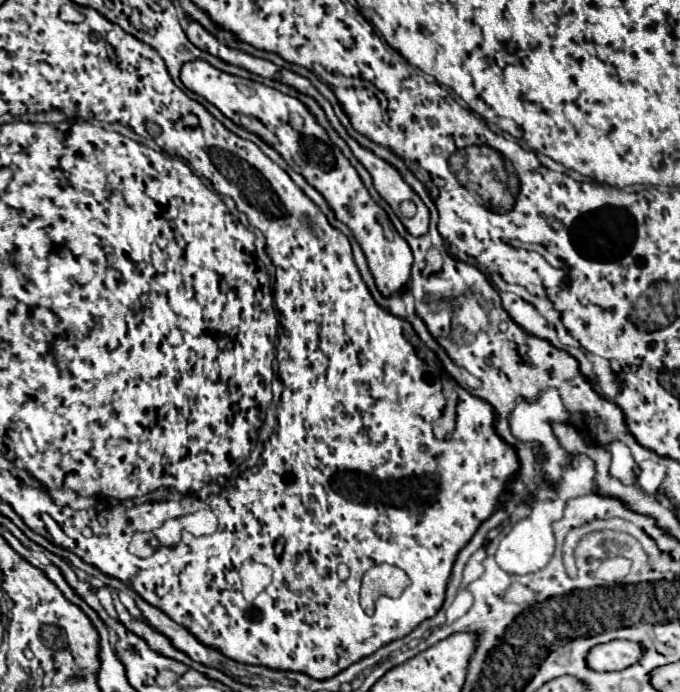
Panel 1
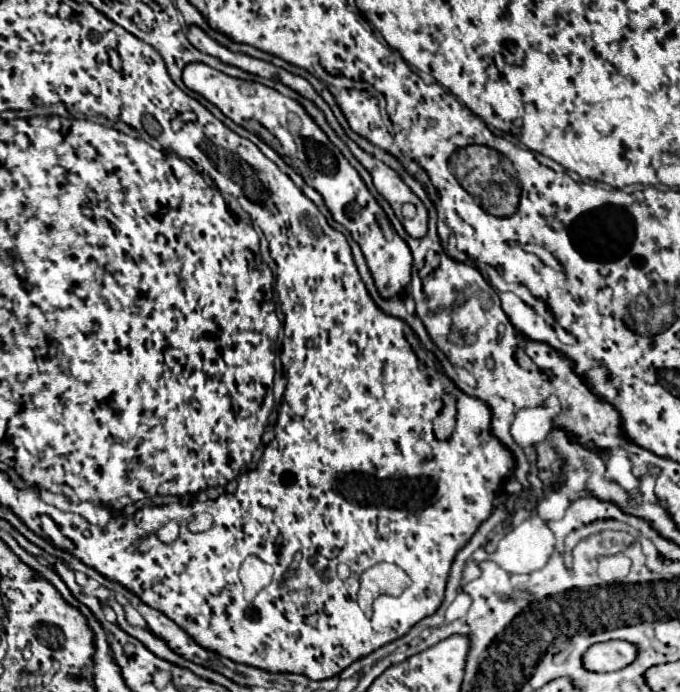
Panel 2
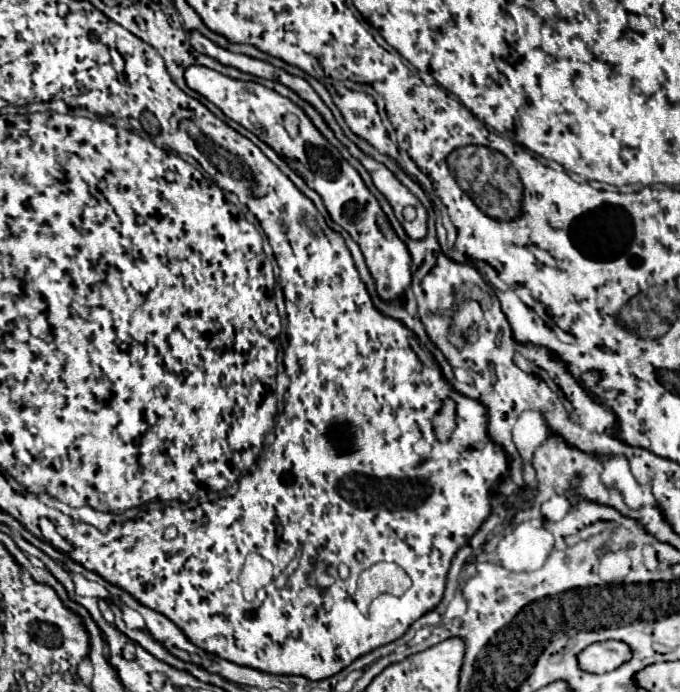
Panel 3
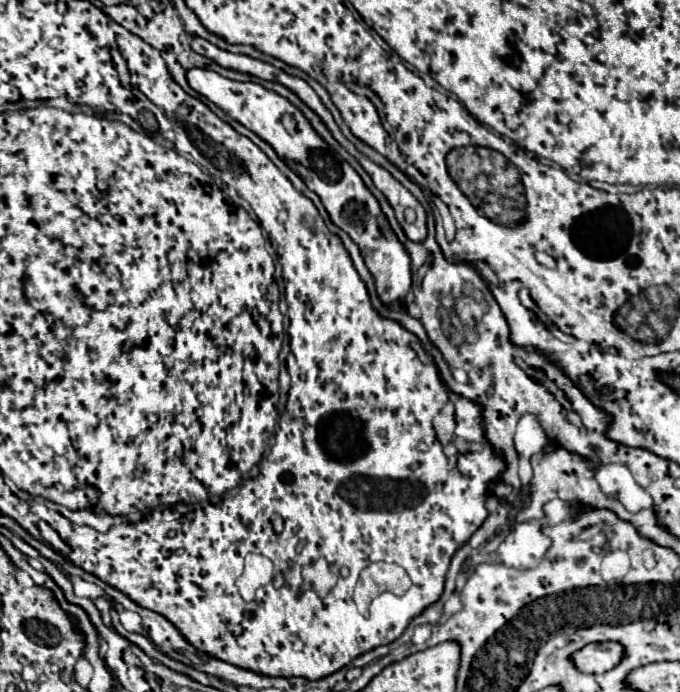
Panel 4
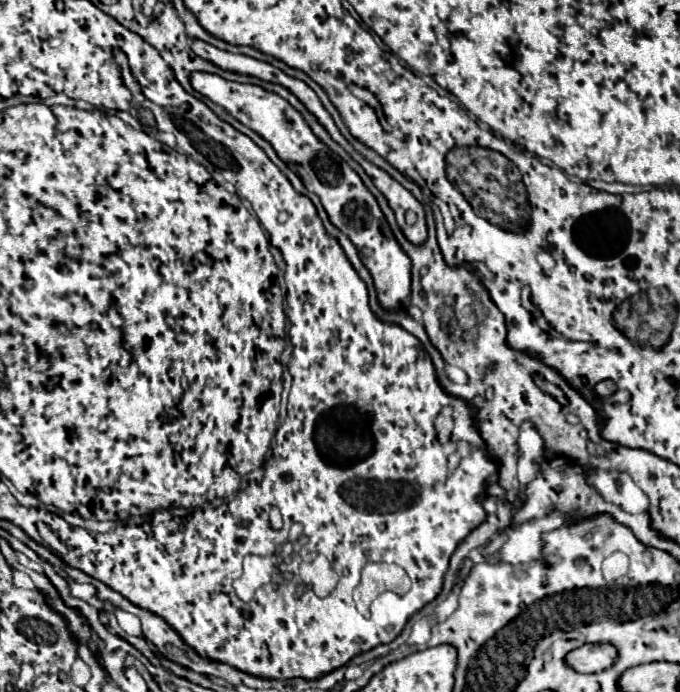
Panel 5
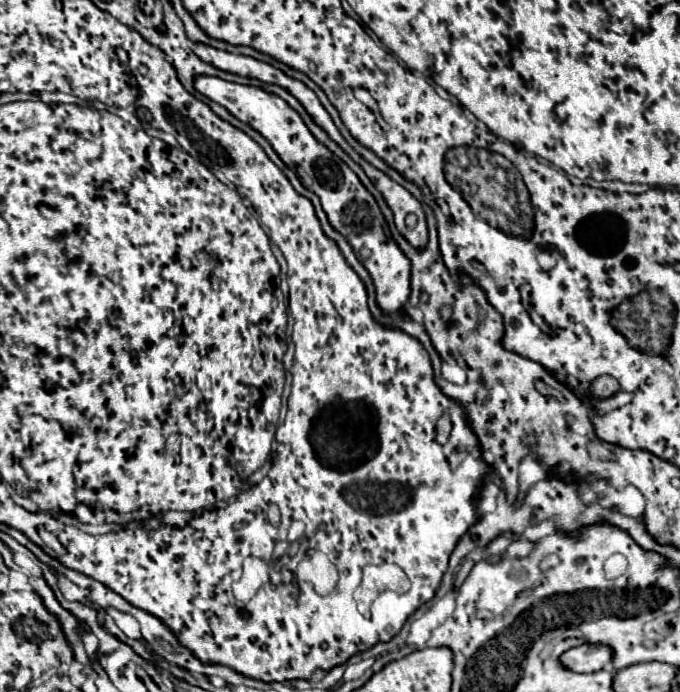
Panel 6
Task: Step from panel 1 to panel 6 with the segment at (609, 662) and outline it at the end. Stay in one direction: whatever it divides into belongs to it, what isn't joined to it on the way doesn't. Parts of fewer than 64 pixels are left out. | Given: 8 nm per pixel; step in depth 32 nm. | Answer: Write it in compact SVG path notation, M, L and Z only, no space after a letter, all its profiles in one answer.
M582 644L576 646L560 658L562 664L574 672L598 672L612 662L612 648L602 644Z

